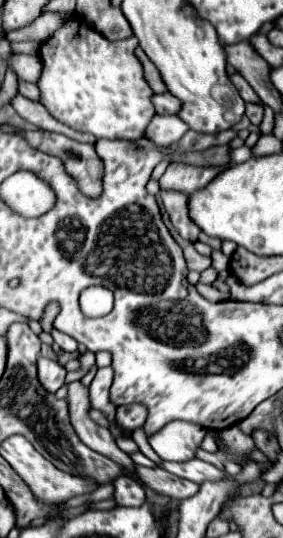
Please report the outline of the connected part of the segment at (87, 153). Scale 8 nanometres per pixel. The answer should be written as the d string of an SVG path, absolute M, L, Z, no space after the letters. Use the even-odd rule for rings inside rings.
M22 128L16 134L20 138L24 138L32 148L60 158L66 166L66 172L76 180L76 184L78 184L80 192L84 192L84 196L98 198L102 194L104 164L96 156L92 144L80 144L62 134L46 132L46 130Z

